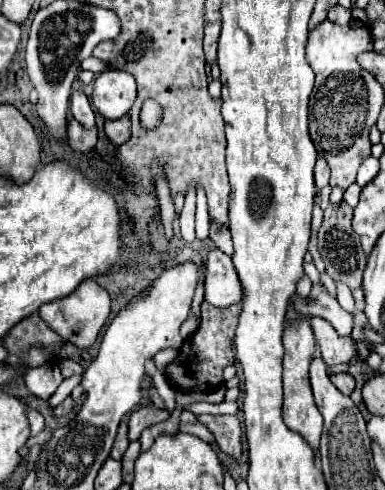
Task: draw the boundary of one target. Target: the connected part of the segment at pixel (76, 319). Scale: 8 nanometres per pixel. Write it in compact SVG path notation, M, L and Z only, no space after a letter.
M88 279L80 285L80 289L76 289L76 293L70 293L68 297L60 297L60 301L52 301L40 307L40 317L44 319L44 323L54 329L64 341L74 343L80 349L88 349L92 347L92 343L96 341L100 329L104 327L106 319L110 315L110 297L106 293L106 289L102 289L96 281Z

